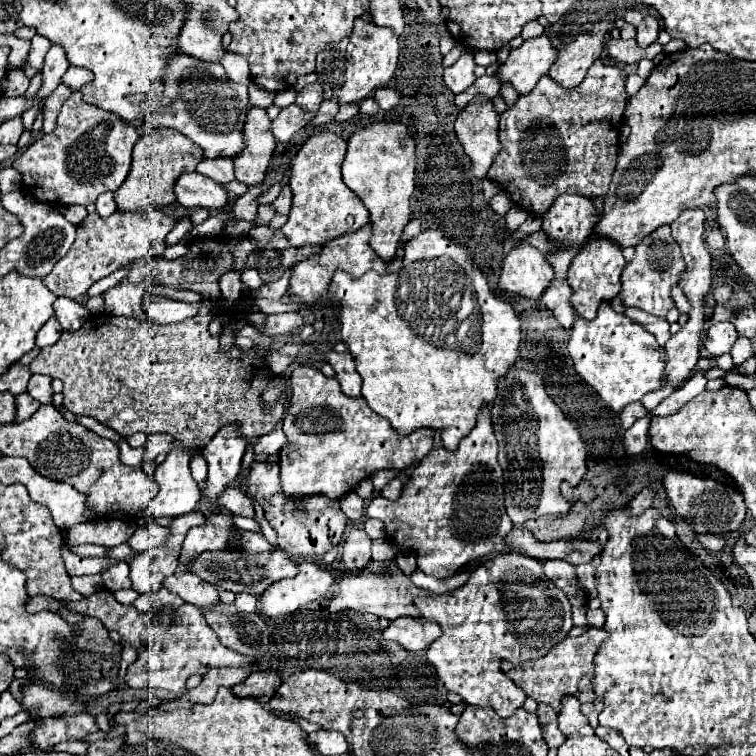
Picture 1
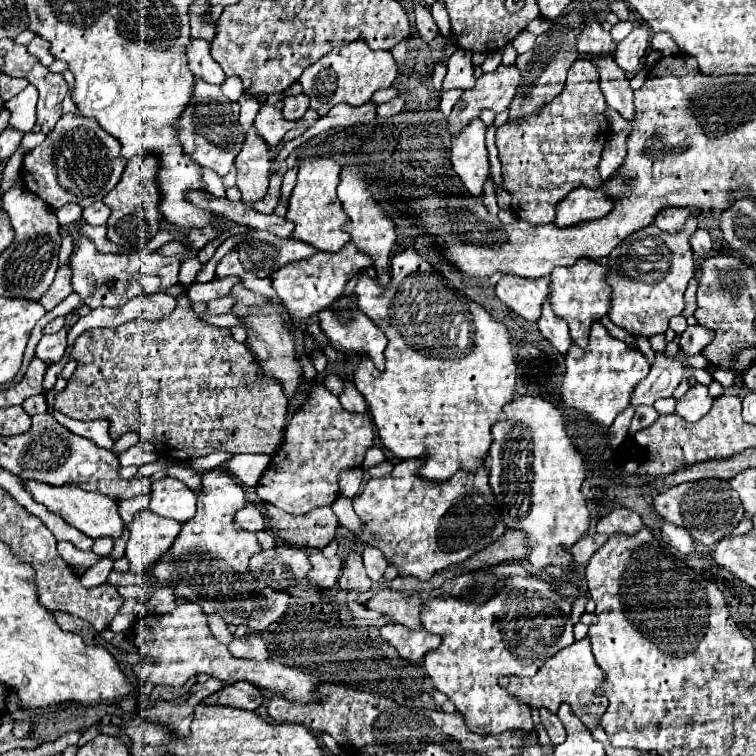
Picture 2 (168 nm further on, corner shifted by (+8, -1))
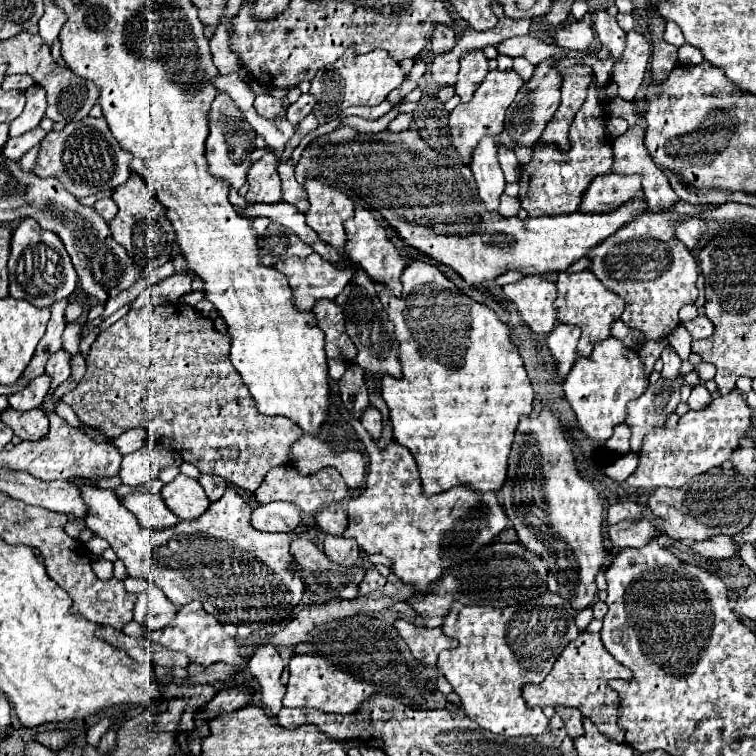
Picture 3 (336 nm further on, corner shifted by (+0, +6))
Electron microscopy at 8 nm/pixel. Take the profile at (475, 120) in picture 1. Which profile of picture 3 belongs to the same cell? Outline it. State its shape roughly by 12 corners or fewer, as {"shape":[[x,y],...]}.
{"shape":[[484,137],[470,169],[486,211],[498,211],[506,181],[498,147]]}

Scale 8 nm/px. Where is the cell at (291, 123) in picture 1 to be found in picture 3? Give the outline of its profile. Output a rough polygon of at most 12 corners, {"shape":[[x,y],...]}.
{"shape":[[268,95],[256,97],[254,109],[266,119],[276,119],[282,101]]}

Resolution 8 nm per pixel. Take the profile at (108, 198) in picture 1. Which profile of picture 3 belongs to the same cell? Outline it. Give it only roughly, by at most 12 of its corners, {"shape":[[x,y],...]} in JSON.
{"shape":[[100,199],[94,207],[108,223],[118,207],[112,199]]}

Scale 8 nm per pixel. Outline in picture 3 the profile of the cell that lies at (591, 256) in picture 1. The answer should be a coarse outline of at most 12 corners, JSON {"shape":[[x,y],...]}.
{"shape":[[588,269],[560,273],[554,301],[562,323],[578,325],[578,355],[612,335],[624,301]]}

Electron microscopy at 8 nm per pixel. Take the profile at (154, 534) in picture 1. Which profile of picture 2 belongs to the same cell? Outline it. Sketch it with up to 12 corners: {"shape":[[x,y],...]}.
{"shape":[[102,556],[80,578],[82,586],[94,588],[104,584],[114,564]]}

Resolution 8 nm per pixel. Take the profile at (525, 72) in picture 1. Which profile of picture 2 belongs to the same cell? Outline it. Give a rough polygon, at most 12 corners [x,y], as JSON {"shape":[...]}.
{"shape":[[500,64],[466,90],[448,118],[458,134],[482,108],[502,112],[516,96],[522,72]]}

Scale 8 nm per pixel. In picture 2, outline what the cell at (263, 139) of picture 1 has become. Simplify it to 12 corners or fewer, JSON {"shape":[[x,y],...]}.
{"shape":[[252,126],[234,160],[242,202],[268,190],[270,148]]}

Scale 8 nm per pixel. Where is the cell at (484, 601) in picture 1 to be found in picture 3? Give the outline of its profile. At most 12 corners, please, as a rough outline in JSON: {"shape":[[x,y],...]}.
{"shape":[[556,593],[454,605],[438,669],[490,733],[538,737],[522,699],[578,637]]}

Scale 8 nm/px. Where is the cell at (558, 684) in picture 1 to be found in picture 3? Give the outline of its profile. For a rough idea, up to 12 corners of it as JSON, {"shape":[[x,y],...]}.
{"shape":[[580,633],[530,707],[576,707],[606,737],[624,741],[610,679],[632,679],[602,645]]}

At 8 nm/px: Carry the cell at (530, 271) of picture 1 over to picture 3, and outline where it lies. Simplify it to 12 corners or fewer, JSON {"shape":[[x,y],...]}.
{"shape":[[538,275],[504,285],[522,321],[538,335],[554,325],[556,285]]}

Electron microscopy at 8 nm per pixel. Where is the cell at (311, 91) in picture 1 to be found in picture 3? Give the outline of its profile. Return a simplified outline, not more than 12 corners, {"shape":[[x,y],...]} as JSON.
{"shape":[[300,95],[286,113],[292,125],[298,125],[312,113],[314,97]]}

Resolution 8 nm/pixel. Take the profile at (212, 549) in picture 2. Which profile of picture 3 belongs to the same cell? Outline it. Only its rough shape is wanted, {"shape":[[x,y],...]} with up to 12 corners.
{"shape":[[84,485],[88,529],[128,577],[220,623],[284,621],[306,585],[288,535],[228,487],[202,517],[142,527]]}

